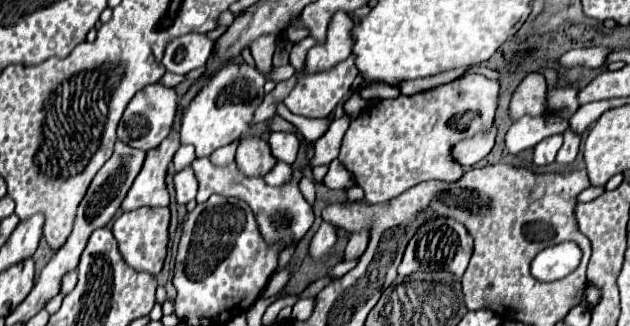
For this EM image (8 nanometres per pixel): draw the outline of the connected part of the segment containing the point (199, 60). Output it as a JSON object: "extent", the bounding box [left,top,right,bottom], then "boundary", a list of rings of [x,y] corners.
{"extent":[162,33,214,75],"boundary":[[[186,33],[172,39],[166,45],[162,63],[170,73],[186,75],[192,69],[206,65],[210,53],[214,51],[214,41],[202,33]]]}

